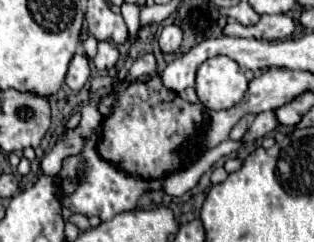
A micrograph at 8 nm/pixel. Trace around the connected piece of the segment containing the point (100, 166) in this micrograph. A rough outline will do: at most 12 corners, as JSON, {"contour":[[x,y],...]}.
{"contour":[[99,130],[63,176],[81,180],[63,206],[111,220],[163,180],[141,180],[99,158]]}

